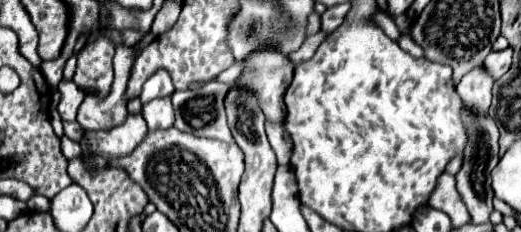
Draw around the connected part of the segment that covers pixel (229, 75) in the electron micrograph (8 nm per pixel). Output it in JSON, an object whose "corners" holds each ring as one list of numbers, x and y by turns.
{"corners":[[236,62,231,67,220,73,216,80,232,83,242,74,243,69,244,69,243,63]]}

